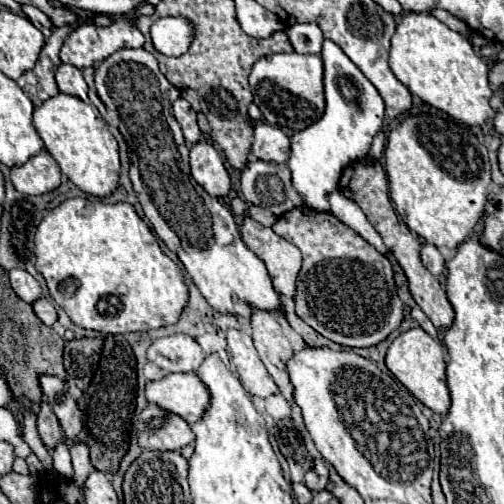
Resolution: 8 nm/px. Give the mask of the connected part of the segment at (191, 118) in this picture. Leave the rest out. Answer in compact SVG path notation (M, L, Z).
M179 97L175 103L173 103L173 115L175 119L179 121L181 129L183 129L183 135L185 135L185 143L191 147L195 145L199 139L201 139L201 131L197 127L197 119L195 119L195 111L191 109L191 105Z

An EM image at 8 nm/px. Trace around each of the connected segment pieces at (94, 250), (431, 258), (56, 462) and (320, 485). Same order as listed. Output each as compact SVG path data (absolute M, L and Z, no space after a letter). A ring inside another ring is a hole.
M83 197L65 199L51 209L35 233L35 269L45 277L49 295L83 329L101 333L149 331L177 323L187 301L187 287L179 267L161 251L157 237L129 203L103 203Z
M423 243L423 249L421 249L421 261L423 261L423 265L431 271L431 275L435 275L435 277L439 277L439 275L445 271L443 255L437 251L435 245Z
M61 443L61 445L57 445L57 449L53 449L53 467L57 469L61 479L69 481L73 477L73 465L71 465L71 455L69 455L67 443Z
M313 469L305 473L305 485L311 489L311 491L323 491L327 487L327 479L325 477L319 477Z

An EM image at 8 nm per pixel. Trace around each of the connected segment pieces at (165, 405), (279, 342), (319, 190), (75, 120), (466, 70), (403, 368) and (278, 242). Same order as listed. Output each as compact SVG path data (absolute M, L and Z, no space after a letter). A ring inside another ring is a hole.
M169 373L145 385L145 399L169 413L183 417L187 423L197 421L209 405L205 385L197 381L195 373Z
M251 305L251 315L249 315L249 327L251 327L251 337L253 345L265 363L269 375L277 383L281 395L291 403L293 409L293 421L297 427L303 425L301 413L293 401L293 387L289 385L289 375L285 373L285 357L293 353L289 339L283 335L281 325L277 321L277 315L273 311L263 311Z
M323 43L323 65L325 65L325 99L327 109L323 117L291 137L291 157L287 161L293 173L293 187L301 195L305 207L313 211L329 211L327 193L337 189L337 177L349 161L365 157L371 149L371 141L383 127L385 103L373 83L357 69L357 65L333 43Z
M59 93L47 99L43 105L35 107L33 125L41 135L47 151L59 163L61 173L71 179L81 191L95 197L107 197L115 191L121 167L119 149L97 107L83 103L79 97Z
M431 13L403 15L391 37L389 67L411 93L467 125L483 125L487 119L495 117L489 105L491 89L487 81L487 63L475 55L467 37L451 31Z
M413 327L405 333L401 333L387 351L387 369L431 411L445 417L451 407L447 377L445 377L445 355L443 355L443 343L429 337L421 327Z
M251 217L243 219L241 237L243 243L265 263L275 291L285 297L293 297L297 273L301 269L301 251Z

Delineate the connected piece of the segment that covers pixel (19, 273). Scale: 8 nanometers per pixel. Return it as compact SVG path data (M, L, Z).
M11 269L9 271L9 279L11 279L11 287L13 291L27 303L33 303L41 297L41 287L37 283L35 277L31 277L29 273L25 273L23 269Z

